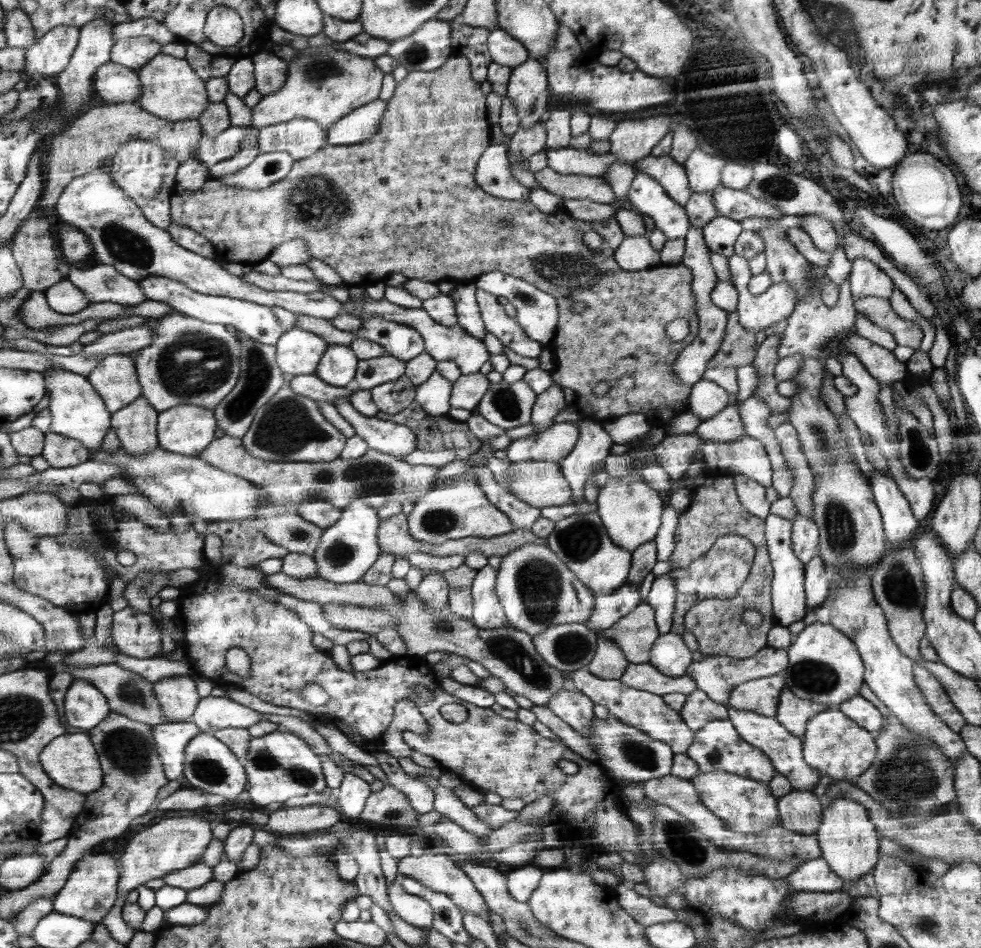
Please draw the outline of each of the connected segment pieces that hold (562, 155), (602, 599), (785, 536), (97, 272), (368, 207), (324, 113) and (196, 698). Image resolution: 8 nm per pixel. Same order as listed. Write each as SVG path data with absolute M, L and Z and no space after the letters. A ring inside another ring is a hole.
M570 147L554 149L545 148L546 159L548 159L548 166L551 170L559 172L560 174L585 174L588 176L601 176L602 173L610 170L612 164L625 164L620 163L612 153L608 152L604 155L592 154L586 150L577 150Z
M625 584L613 594L596 596L592 617L586 622L586 625L597 632L610 629L641 604L640 589Z
M769 514L765 518L765 538L768 542L769 558L773 568L771 604L774 608L774 616L778 618L778 625L784 627L803 620L808 609L805 606L805 565L794 555L791 532L791 520L775 514Z
M97 262L91 267L69 264L67 278L84 290L93 303L135 305L147 300L139 281L120 274L111 264Z
M453 55L440 69L408 72L406 78L397 84L392 99L386 102L384 117L382 117L382 121L378 125L378 133L374 137L352 145L324 146L316 154L312 154L310 158L296 160L290 172L282 180L278 180L278 182L274 182L274 184L266 188L247 190L247 188L228 186L219 179L214 178L206 181L199 190L186 190L178 186L176 193L172 194L170 199L171 220L173 224L179 227L189 227L207 238L214 245L217 258L229 266L233 263L257 264L260 261L264 261L275 248L288 242L288 240L306 238L307 247L311 255L333 268L339 274L340 281L344 285L370 284L371 282L384 280L394 272L400 272L408 279L420 279L433 283L434 280L440 280L440 278L446 278L446 276L462 280L462 278L472 278L472 276L492 271L500 271L520 278L533 284L536 288L555 296L559 310L559 321L556 336L552 339L551 346L555 349L558 366L552 372L551 377L553 382L563 389L574 391L577 398L582 398L582 400L586 398L586 402L593 406L592 418L595 421L603 423L620 417L626 418L626 415L630 413L636 413L647 420L656 418L656 420L664 422L665 425L669 424L674 418L678 418L682 412L688 410L688 400L691 396L692 386L680 381L680 376L675 372L675 365L684 347L688 346L698 334L698 317L696 316L695 299L691 289L692 271L682 264L654 266L652 269L644 271L628 271L620 268L614 260L614 255L619 244L626 238L615 216L604 220L604 222L578 220L572 218L564 207L556 216L550 216L548 213L539 211L533 204L526 204L526 201L496 198L494 195L489 194L488 191L482 190L477 185L476 171L482 158L482 152L488 150L489 147L490 126L488 126L488 120L486 120L486 96L482 94L480 84L472 79L468 57ZM502 222L511 223L513 228L498 226ZM590 231L594 231L602 237L601 246L594 251L584 245L584 234ZM574 302L584 302L587 307L582 313L574 313L572 311ZM677 318L688 320L689 333L682 342L670 342L666 338L666 334L664 334L664 329L666 324L670 324L672 320ZM596 346L648 346L648 348L596 348ZM626 358L632 358L632 360L636 360L640 364L598 364L598 362L618 362L618 360L626 360ZM602 382L606 382L610 386L610 390L604 397L598 397L598 386L602 386Z
M322 45L299 50L296 59L288 61L288 64L284 87L268 97L262 97L252 108L252 128L304 118L318 122L328 130L352 111L380 98L385 72L376 65L374 58Z
M175 676L152 683L165 722L192 720L192 714L201 700L194 678Z

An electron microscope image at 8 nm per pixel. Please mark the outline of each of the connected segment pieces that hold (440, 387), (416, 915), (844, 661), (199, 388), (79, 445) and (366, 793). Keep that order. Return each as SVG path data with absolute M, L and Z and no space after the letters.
M434 372L426 382L415 387L415 401L431 415L448 414L452 408L449 402L452 396L453 382Z
M396 878L387 887L388 900L394 913L414 926L431 928L433 910L426 899L406 891L400 878Z
M830 624L805 626L788 650L789 666L782 671L786 686L798 698L826 704L830 708L852 701L865 683L865 663L856 652L853 640Z
M170 312L159 317L152 342L141 348L136 360L143 394L160 413L180 405L214 410L236 386L240 376L240 341L223 324Z
M50 431L43 455L53 467L80 466L92 458L91 450L77 438Z
M345 773L339 786L338 804L342 814L348 818L358 818L365 807L366 799L371 795L370 784L360 776Z

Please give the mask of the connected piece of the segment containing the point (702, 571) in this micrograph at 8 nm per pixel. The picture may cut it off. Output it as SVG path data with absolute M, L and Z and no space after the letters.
M725 534L718 537L716 544L708 550L704 557L698 558L688 568L674 569L668 576L674 580L676 601L674 604L673 624L670 633L684 634L685 614L695 605L708 599L734 599L752 572L757 547L749 539L737 534Z

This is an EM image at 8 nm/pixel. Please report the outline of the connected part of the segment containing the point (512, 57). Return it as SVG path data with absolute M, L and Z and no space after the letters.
M494 28L487 40L488 50L496 64L516 68L528 61L529 49L508 31Z

